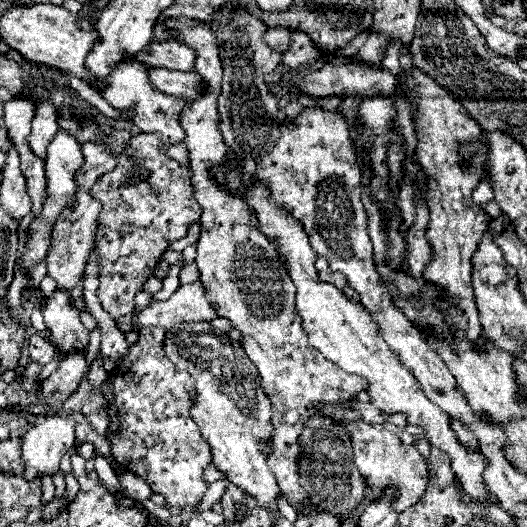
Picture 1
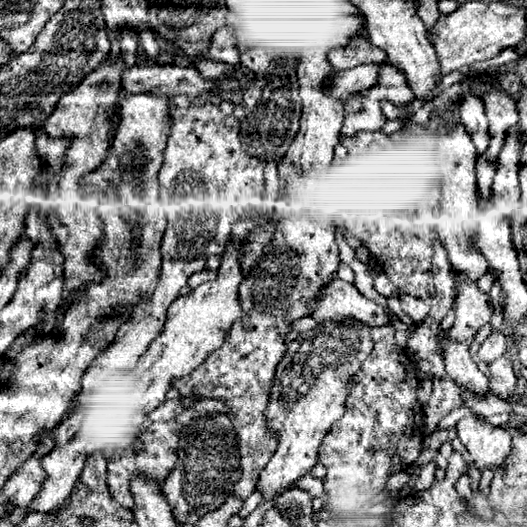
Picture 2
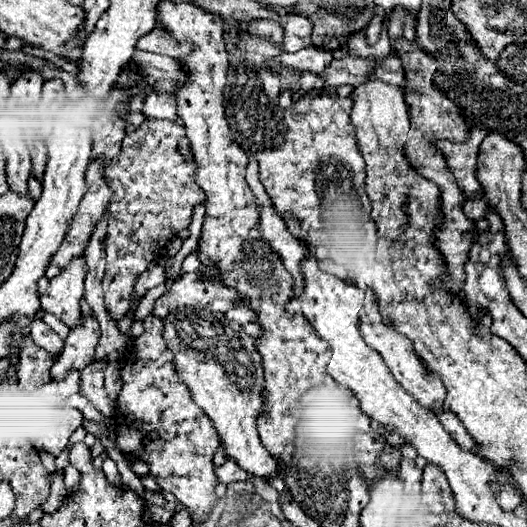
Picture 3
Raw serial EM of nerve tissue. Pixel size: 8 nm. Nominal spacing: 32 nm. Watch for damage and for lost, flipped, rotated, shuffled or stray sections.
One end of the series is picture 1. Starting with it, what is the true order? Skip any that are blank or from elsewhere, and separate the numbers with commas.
1, 2, 3

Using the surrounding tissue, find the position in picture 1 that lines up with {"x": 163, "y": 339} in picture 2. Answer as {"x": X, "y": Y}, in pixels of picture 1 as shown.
{"x": 370, "y": 339}

